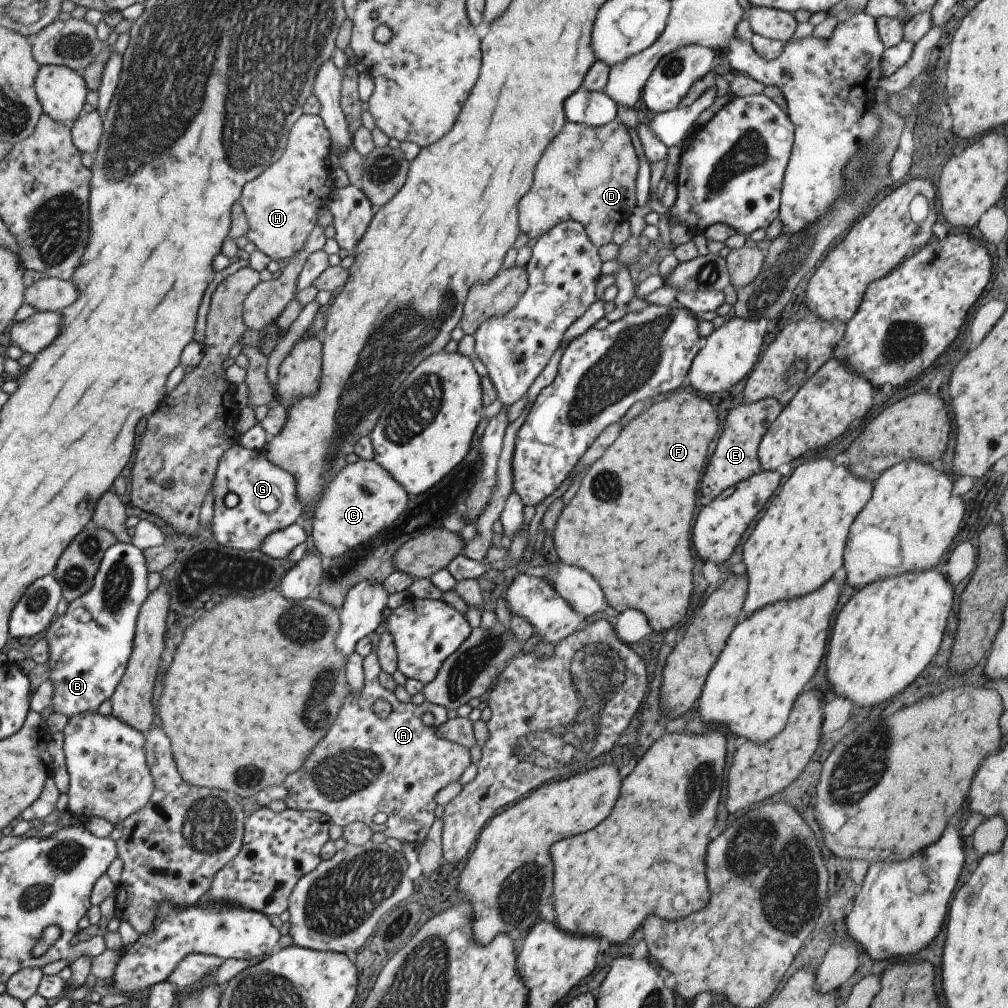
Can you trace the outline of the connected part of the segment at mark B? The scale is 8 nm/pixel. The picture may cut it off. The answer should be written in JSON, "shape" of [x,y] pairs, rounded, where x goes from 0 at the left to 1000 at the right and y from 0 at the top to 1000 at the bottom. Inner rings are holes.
{"shape":[[[112,539],[108,544],[104,545],[102,552],[99,554],[96,565],[91,573],[90,581],[86,587],[83,587],[80,591],[77,591],[74,595],[66,598],[66,603],[63,611],[55,613],[53,617],[48,621],[45,627],[45,633],[48,639],[48,674],[53,677],[55,687],[50,695],[53,701],[53,706],[64,708],[64,710],[79,709],[80,707],[94,707],[97,704],[97,700],[103,695],[107,694],[112,687],[114,681],[117,680],[118,674],[121,672],[124,660],[126,659],[132,637],[133,623],[135,613],[137,612],[138,602],[141,600],[142,595],[146,591],[146,580],[145,580],[145,556],[142,549],[134,544],[130,539]]]}

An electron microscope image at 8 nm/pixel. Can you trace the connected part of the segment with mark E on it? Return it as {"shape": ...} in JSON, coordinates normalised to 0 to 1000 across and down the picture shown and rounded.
{"shape":[[[761,394],[748,400],[736,400],[736,403],[731,403],[721,410],[715,431],[709,440],[709,446],[697,466],[697,474],[693,480],[693,490],[699,496],[707,496],[720,484],[729,482],[733,477],[755,466],[750,446],[761,424],[771,415],[775,406],[774,401],[768,395]]]}

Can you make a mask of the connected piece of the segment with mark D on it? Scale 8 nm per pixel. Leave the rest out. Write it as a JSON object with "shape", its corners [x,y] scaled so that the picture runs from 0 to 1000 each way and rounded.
{"shape":[[[610,120],[591,126],[561,123],[537,153],[527,188],[515,198],[514,227],[533,238],[548,224],[559,219],[574,220],[588,244],[594,246],[607,238],[610,225],[630,204],[630,176],[634,157],[622,129]]]}

